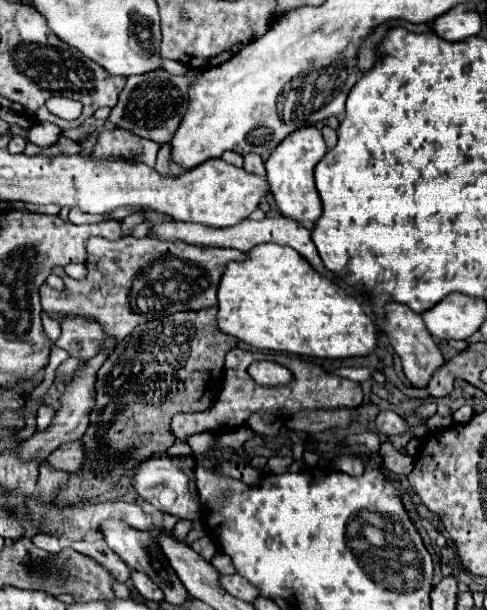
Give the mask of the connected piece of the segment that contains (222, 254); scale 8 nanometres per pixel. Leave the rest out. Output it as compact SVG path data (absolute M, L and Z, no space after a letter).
M145 235L141 239L137 237L123 237L117 241L109 241L105 237L89 237L87 243L87 277L83 281L75 281L69 277L65 279L65 291L55 291L47 283L43 285L43 309L47 313L73 313L73 315L85 315L89 319L95 319L105 335L115 337L121 341L125 335L131 333L133 327L139 323L147 323L155 317L165 317L177 311L195 311L205 307L217 305L217 285L223 275L225 263L229 261L241 261L245 259L243 251L237 249L223 249L223 247L199 247L189 245L185 241L163 241L155 235Z

